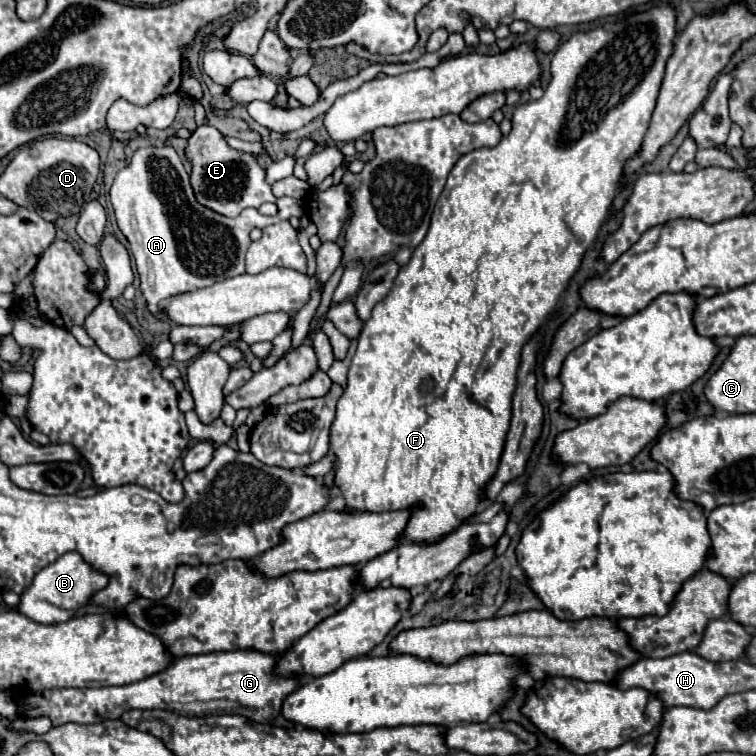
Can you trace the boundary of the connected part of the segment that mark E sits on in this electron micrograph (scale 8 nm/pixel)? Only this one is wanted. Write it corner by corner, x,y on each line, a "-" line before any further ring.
198,104
194,106
196,110
196,122
198,128
188,140
186,146
186,156
190,158
192,164
192,174
190,182
196,192
196,198
200,204
212,208
218,214
224,216
238,216
244,208
258,208
264,202
276,202
276,196
270,190
270,184
264,180
260,164
252,160
252,154
238,152
226,144
222,134
214,126
204,126
204,108

